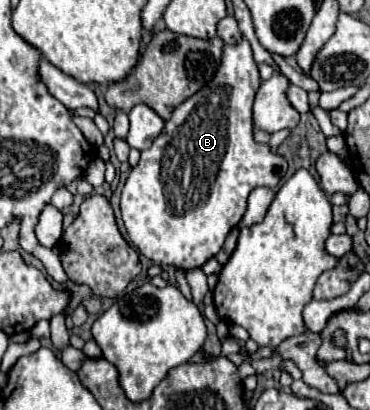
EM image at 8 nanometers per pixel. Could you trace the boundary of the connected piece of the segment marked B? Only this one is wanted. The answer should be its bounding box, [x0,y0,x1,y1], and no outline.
[122,37,286,271]

